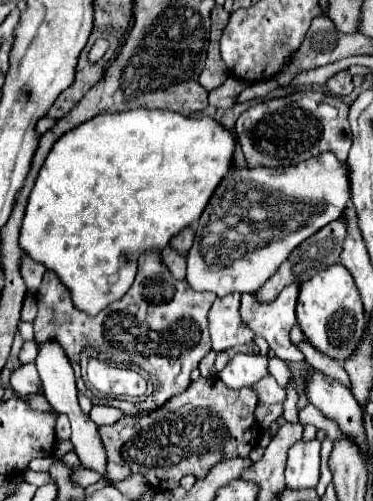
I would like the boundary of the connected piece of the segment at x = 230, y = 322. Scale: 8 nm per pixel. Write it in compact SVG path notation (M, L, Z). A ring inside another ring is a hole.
M232 293L216 299L208 311L212 351L216 353L254 341L252 331L248 331L248 327L240 323L240 315L236 307L240 307L240 293Z

